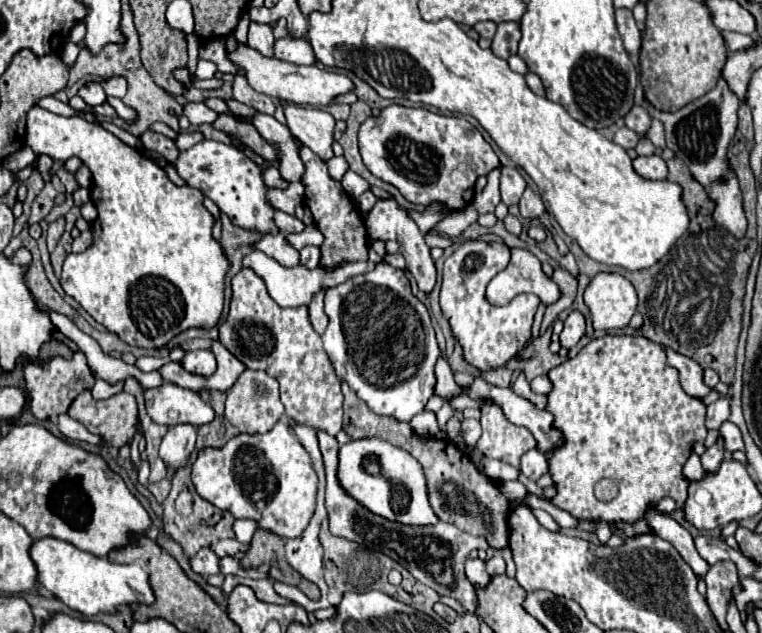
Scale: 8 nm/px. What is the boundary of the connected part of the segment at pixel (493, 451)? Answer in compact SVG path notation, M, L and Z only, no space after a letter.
M468 395L460 397L464 407L476 407L480 409L482 417L482 435L478 439L476 449L482 451L486 457L500 459L516 469L520 469L520 457L536 447L536 441L532 433L524 427L512 425L502 407L490 399L472 399Z

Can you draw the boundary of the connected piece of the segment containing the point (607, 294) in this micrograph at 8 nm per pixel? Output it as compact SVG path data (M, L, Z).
M598 273L584 291L594 329L622 329L636 313L638 297L632 283L618 273Z

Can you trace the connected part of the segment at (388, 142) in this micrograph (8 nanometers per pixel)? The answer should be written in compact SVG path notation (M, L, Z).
M390 105L382 109L378 117L368 117L358 131L358 145L362 161L374 177L394 185L410 203L418 203L424 207L432 201L438 201L450 211L464 209L468 203L472 203L476 179L500 167L498 155L492 151L492 147L484 141L482 133L474 125L470 125L462 117L438 115L422 107Z

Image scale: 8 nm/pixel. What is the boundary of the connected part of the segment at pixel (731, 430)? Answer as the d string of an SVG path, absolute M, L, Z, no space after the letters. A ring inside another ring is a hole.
M724 421L724 423L720 425L720 429L718 429L718 435L722 437L722 443L724 443L724 449L726 449L726 451L736 451L736 449L744 451L742 433L740 433L740 429L738 429L734 423Z

